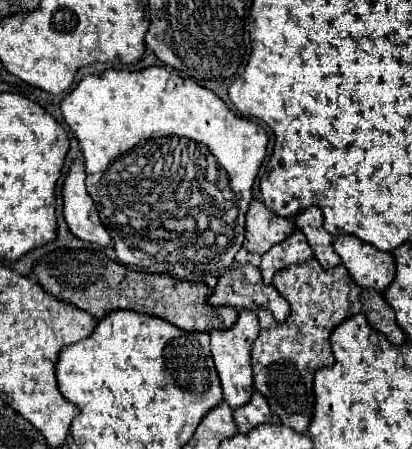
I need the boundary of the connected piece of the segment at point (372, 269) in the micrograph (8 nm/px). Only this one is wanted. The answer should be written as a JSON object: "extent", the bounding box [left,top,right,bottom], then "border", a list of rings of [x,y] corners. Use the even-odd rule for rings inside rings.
{"extent":[334,235,396,293],"border":[[[336,235],[334,251],[340,255],[344,267],[360,287],[372,287],[384,293],[388,283],[392,283],[396,267],[390,253],[378,251],[356,235]]]}

